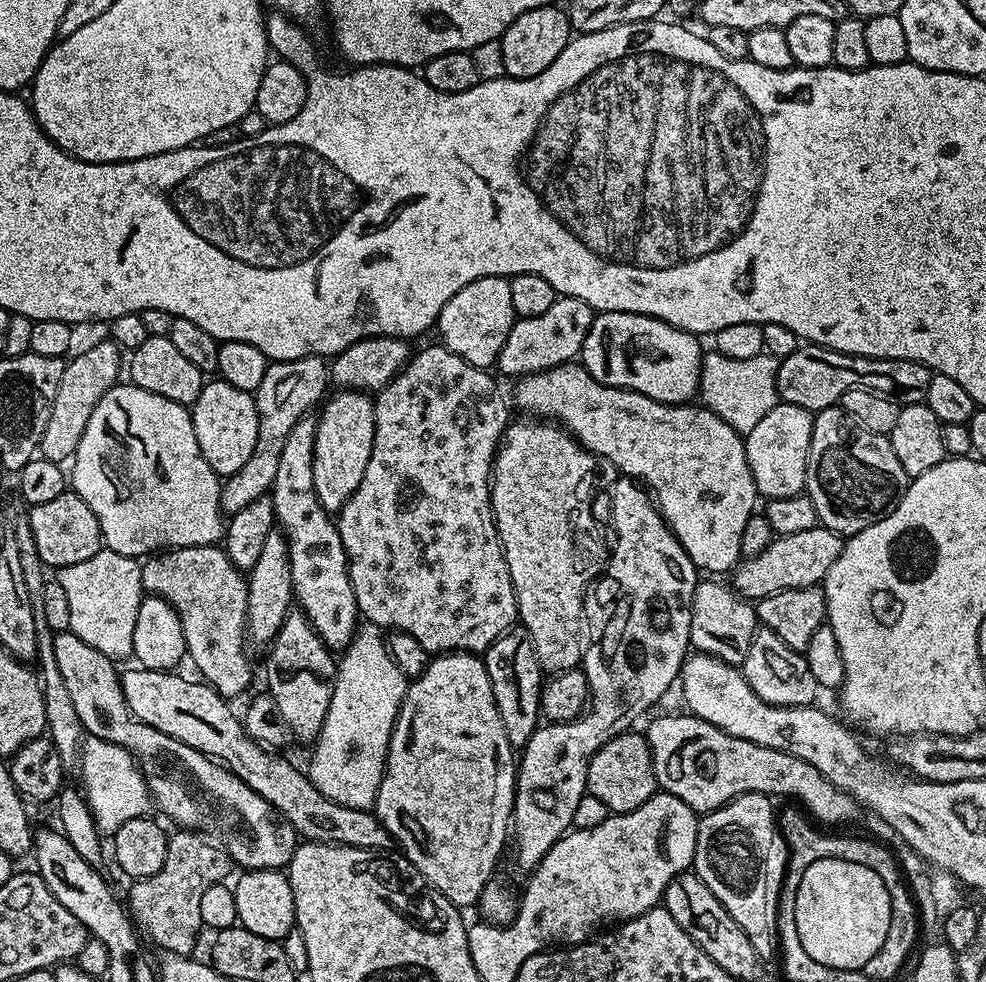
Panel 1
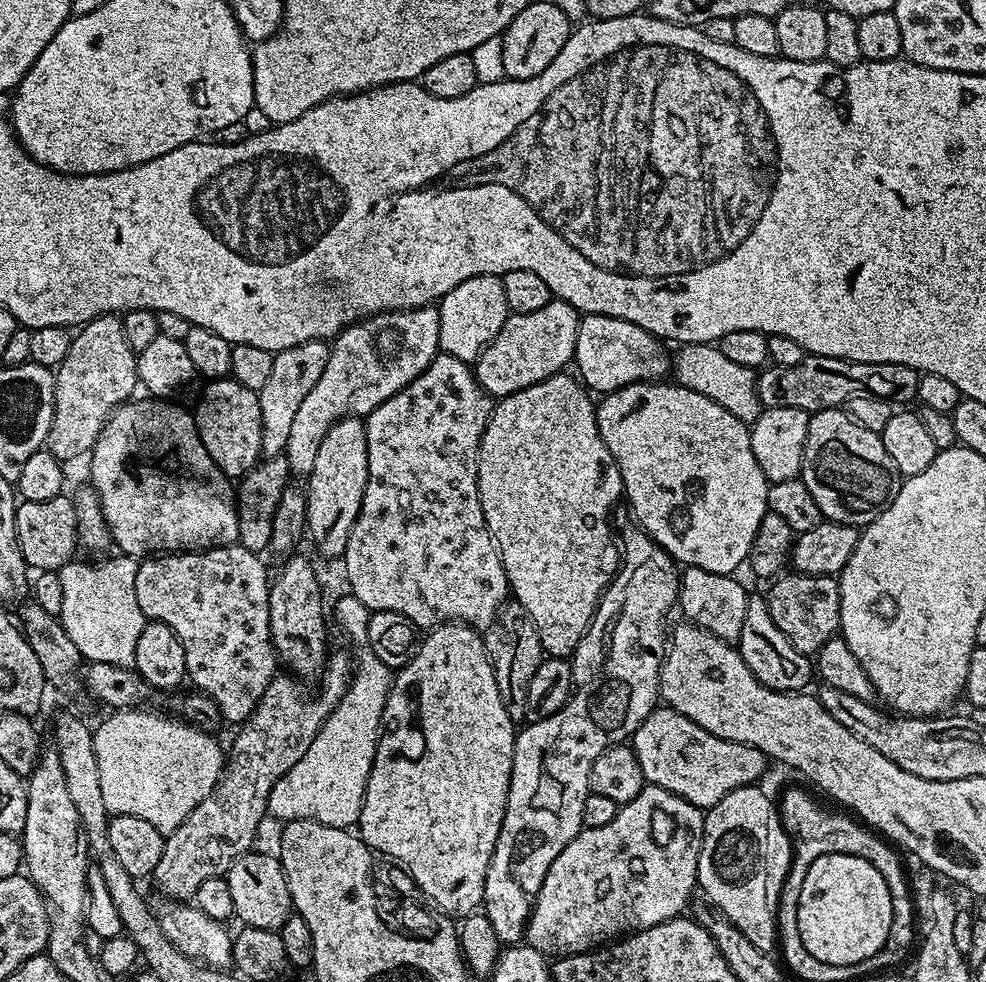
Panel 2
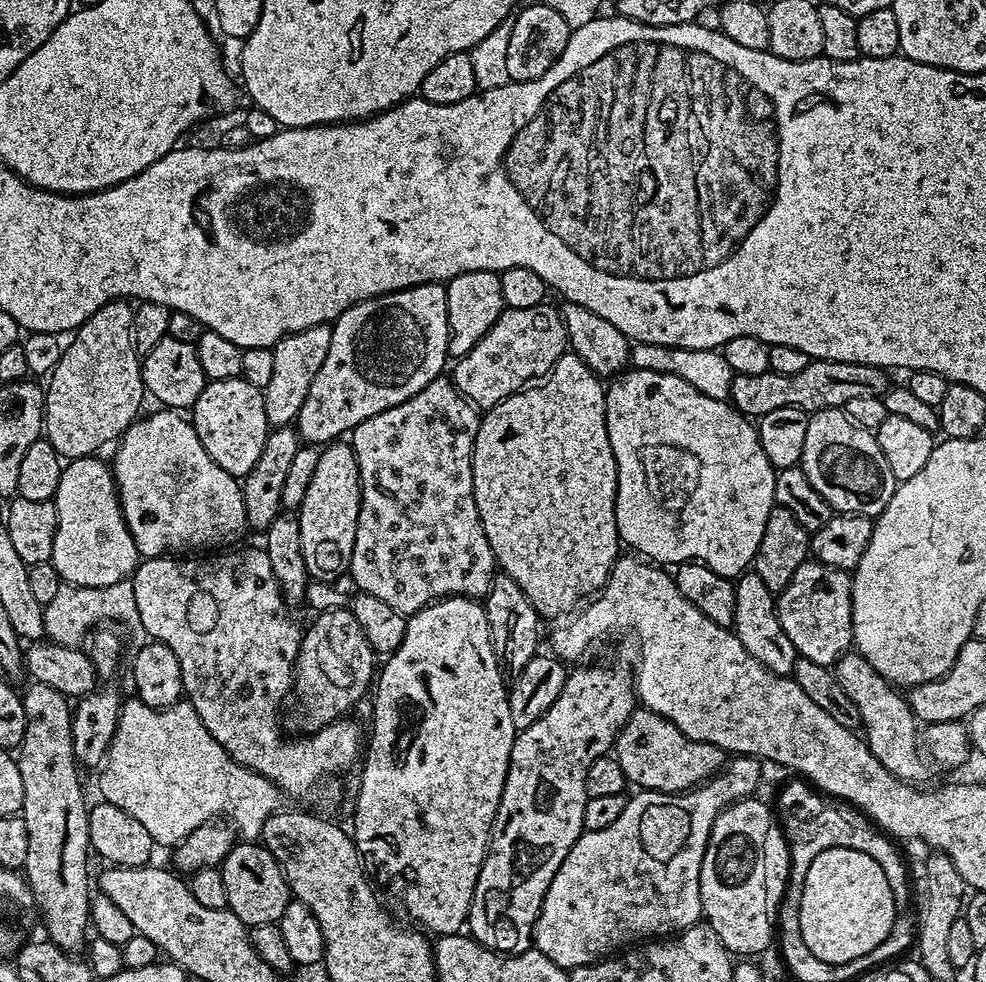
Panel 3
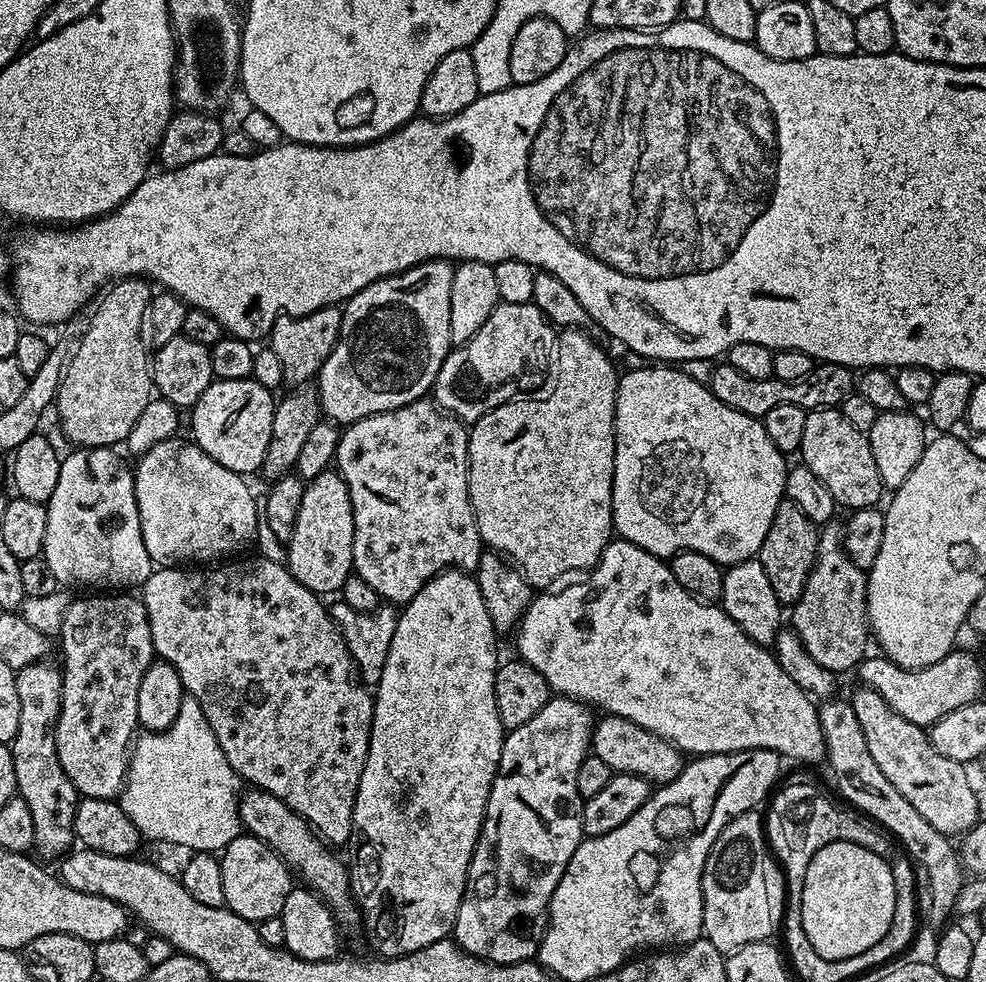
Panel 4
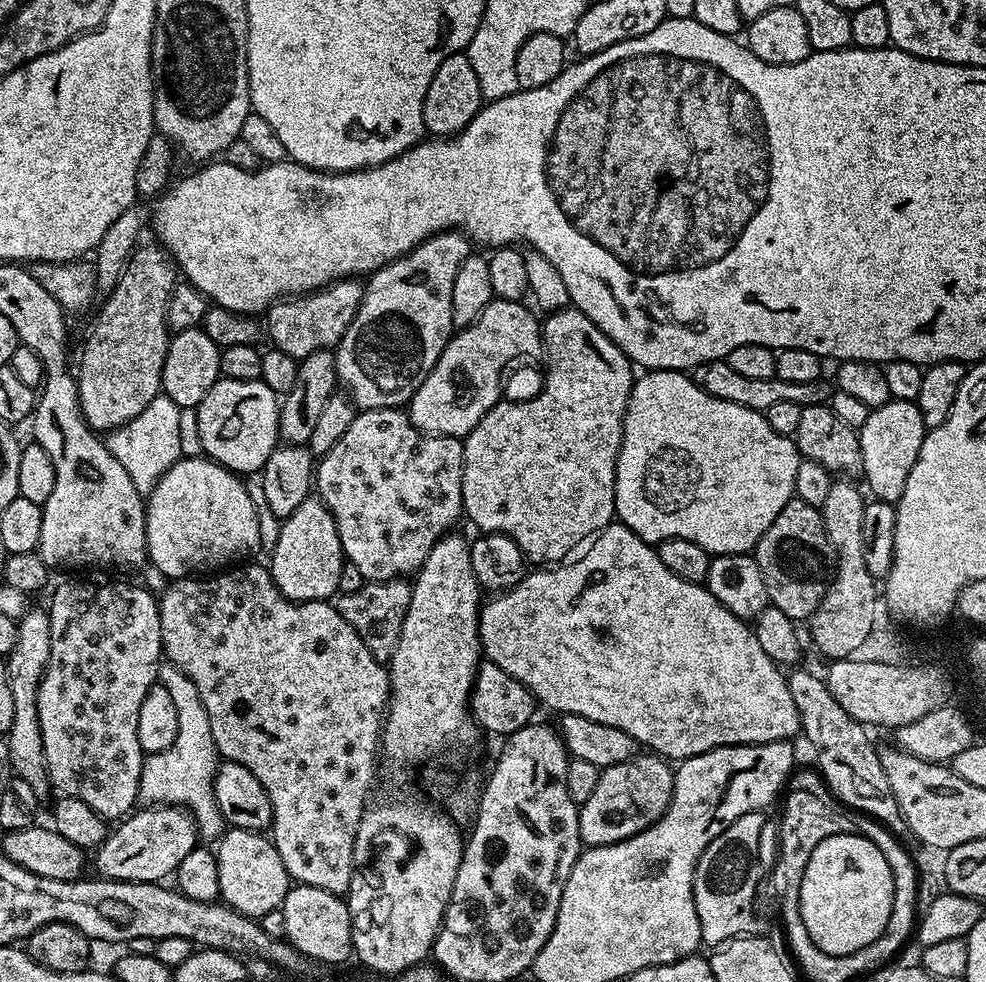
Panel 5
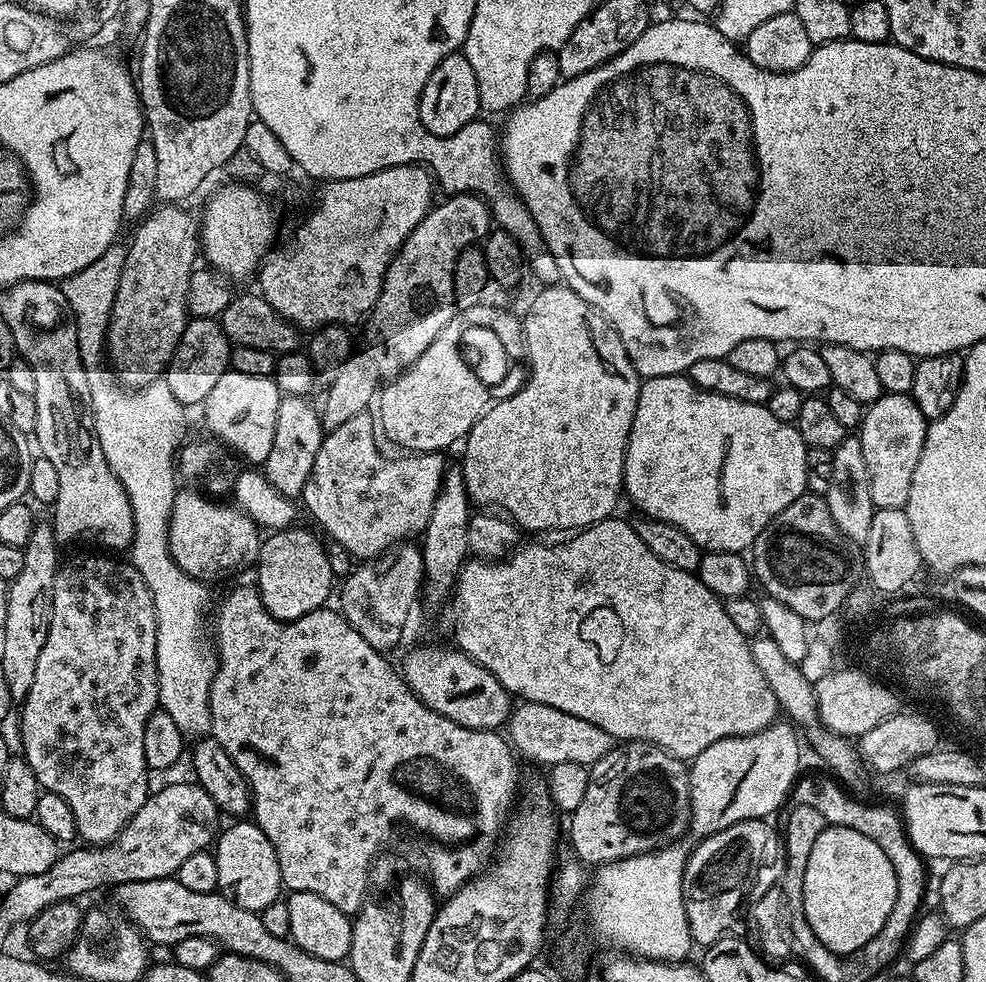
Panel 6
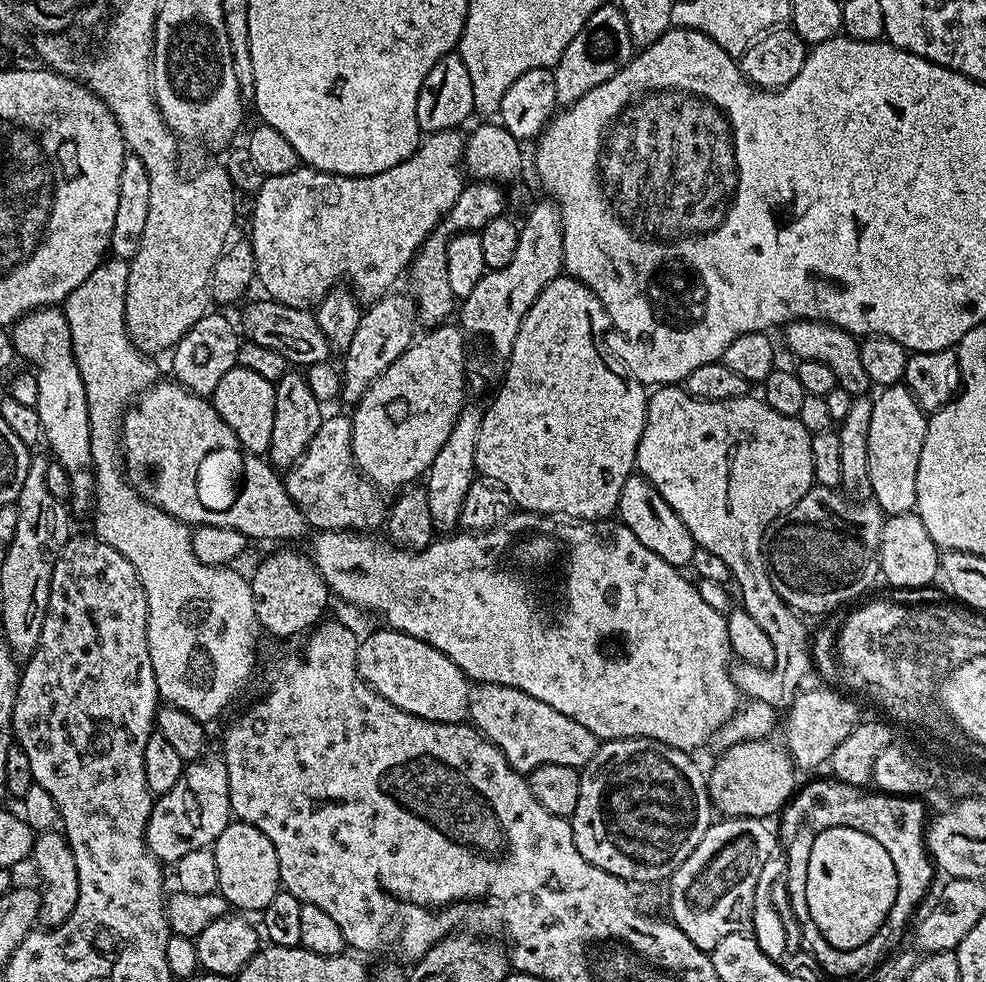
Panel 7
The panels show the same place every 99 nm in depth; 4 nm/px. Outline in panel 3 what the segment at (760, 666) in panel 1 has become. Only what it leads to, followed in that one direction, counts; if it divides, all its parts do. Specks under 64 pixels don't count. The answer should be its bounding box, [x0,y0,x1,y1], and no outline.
[733,571,798,676]

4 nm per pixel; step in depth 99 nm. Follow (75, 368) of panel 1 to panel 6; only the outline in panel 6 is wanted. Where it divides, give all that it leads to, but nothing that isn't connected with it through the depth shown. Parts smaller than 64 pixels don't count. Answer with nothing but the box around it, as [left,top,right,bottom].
[106,206,201,388]

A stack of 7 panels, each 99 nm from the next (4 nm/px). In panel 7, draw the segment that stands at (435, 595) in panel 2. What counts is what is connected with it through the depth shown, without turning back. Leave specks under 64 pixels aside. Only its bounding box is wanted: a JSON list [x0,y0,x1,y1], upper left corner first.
[283,416,386,533]

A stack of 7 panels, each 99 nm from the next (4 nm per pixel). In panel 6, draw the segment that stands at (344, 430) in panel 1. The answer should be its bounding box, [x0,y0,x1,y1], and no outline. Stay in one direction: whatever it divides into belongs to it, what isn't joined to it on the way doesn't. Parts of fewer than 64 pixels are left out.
[254,526,334,618]

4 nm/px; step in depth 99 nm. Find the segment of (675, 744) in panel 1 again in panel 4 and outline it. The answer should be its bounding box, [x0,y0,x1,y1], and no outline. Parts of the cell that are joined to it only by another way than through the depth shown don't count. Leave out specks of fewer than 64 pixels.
[591,715,686,785]

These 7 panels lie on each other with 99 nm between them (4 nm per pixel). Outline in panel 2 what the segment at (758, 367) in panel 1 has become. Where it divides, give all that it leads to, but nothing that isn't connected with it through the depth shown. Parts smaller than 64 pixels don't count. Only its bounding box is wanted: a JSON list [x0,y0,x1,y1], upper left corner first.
[670,343,762,426]

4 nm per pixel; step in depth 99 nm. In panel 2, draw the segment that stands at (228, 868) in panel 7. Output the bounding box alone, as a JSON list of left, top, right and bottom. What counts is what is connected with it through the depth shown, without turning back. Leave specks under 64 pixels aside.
[226,850,293,932]

